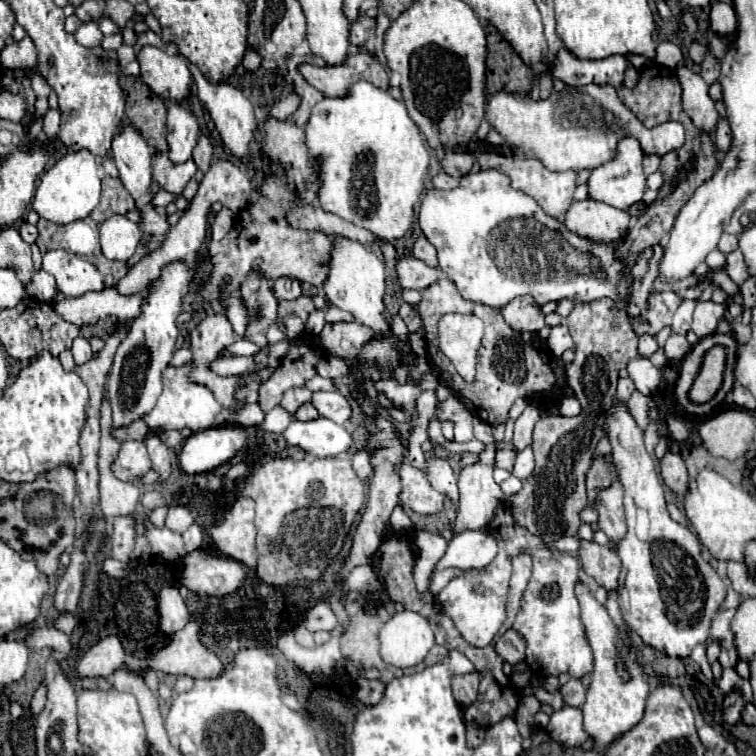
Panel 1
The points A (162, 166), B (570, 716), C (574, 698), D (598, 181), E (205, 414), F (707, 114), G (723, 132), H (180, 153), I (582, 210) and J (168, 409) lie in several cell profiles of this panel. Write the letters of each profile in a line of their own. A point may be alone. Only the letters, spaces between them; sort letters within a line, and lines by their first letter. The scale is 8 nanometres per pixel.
A
B
C
D
E J
F
G
H
I

